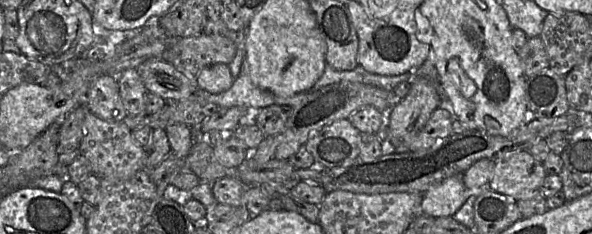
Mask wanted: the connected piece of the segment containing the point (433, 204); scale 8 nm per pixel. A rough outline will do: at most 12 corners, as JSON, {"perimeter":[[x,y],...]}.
{"perimeter":[[461,175],[424,192],[420,213],[453,216],[470,195]]}

